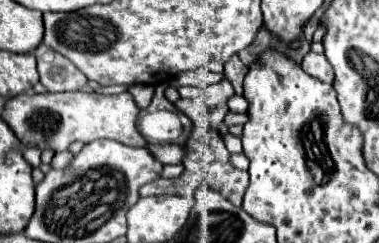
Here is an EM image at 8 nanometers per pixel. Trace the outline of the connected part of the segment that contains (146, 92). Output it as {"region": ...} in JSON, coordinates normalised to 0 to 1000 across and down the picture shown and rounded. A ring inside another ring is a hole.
{"region":[[[343,350],[338,374],[348,383],[364,449],[385,449],[401,416],[401,391],[406,391],[406,358],[401,350]]]}

